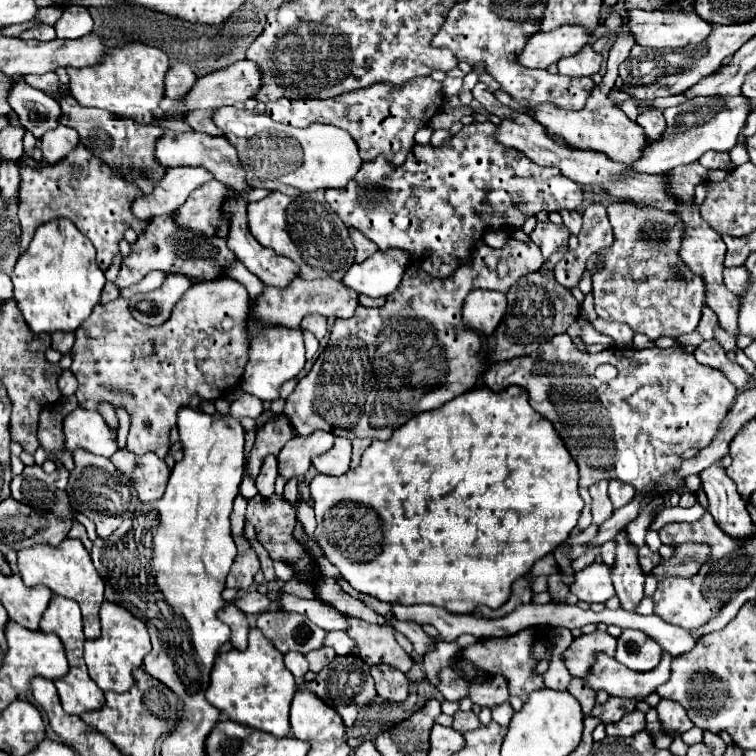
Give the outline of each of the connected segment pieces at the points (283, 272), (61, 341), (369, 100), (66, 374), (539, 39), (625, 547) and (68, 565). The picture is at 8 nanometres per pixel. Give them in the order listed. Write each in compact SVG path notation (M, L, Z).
M235 192L235 198L231 198L227 204L225 204L225 214L229 216L231 220L231 228L229 228L229 234L227 234L227 246L235 252L237 260L245 264L245 268L249 272L253 272L263 284L267 286L277 286L277 288L283 288L283 286L289 286L291 280L295 280L295 276L299 276L299 266L295 266L295 262L291 262L289 258L285 256L279 256L275 254L271 248L263 248L249 232L249 226L247 226L247 202L241 198L239 192Z
M53 334L51 338L53 338L53 348L59 350L61 354L67 354L75 344L75 334Z
M427 76L427 78L413 78L411 82L405 82L403 86L391 86L389 82L377 82L375 86L367 86L367 90L351 90L351 94L341 94L333 100L331 98L329 100L287 100L287 98L281 98L275 102L267 102L265 114L271 116L275 122L291 124L291 126L309 126L313 122L341 126L359 144L359 152L361 152L363 160L375 160L377 156L385 156L391 164L401 166L405 162L409 150L415 144L415 140L413 140L415 132L429 124L429 118L433 118L433 114L441 110L443 100L445 98L443 98L441 82L435 82L433 78Z
M63 370L63 374L59 376L59 388L63 396L73 396L77 390L77 378L71 374L71 370Z
M561 26L551 32L539 32L527 40L519 62L527 68L547 68L583 50L591 38L593 32L583 30L583 26Z
M625 528L617 534L615 544L617 544L615 564L611 568L613 586L617 590L617 598L621 600L621 606L629 612L635 612L635 608L643 600L645 574L637 560L637 548L629 542Z
M65 538L59 546L31 546L27 550L19 550L17 552L19 560L19 574L23 578L23 582L27 586L37 586L43 584L47 586L53 594L65 596L65 598L73 598L83 612L83 630L87 640L95 640L101 634L99 628L99 608L103 604L103 580L99 578L99 574L95 574L95 568L91 566L91 556L89 552L83 548L83 544L79 540L73 538Z

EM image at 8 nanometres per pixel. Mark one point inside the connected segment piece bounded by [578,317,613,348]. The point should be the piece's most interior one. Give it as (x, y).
(589, 335)

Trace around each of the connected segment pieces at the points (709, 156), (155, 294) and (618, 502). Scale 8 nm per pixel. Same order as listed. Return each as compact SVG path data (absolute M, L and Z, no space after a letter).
M707 152L699 158L699 162L709 170L725 170L725 172L731 170L731 158L725 152Z
M171 274L167 276L161 288L147 294L135 294L129 300L129 310L139 322L149 326L159 326L169 320L175 302L183 296L183 292L189 286L191 286L191 280L187 276Z
M611 480L611 482L609 482L609 498L611 498L611 502L613 502L615 508L621 508L621 506L629 504L629 502L633 500L633 496L635 496L633 486L621 484L621 482L617 482L617 480Z

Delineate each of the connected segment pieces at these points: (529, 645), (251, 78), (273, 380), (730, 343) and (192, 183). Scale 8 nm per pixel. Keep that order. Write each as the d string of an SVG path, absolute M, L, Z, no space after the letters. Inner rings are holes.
M525 628L525 630L521 630L513 636L505 636L505 638L481 638L481 640L477 640L477 644L465 648L461 652L461 656L465 660L473 662L473 666L477 666L487 676L503 674L509 680L509 694L519 696L525 702L533 690L539 690L545 686L543 676L533 676L533 668L537 666L537 660L531 654L535 642L537 642L535 630Z
M241 60L241 62L235 62L223 70L217 70L217 72L211 72L203 78L199 78L195 82L195 86L187 92L187 96L183 100L179 100L179 104L171 110L171 116L187 116L189 112L193 110L205 110L205 108L221 108L221 106L231 106L231 104L237 104L237 102L247 102L247 98L251 98L257 90L261 88L261 78L259 78L259 70L253 62L249 60Z
M251 308L247 314L247 338L249 338L249 362L245 366L245 374L241 380L241 388L265 402L279 398L279 388L283 382L295 378L305 366L305 346L303 346L303 332L301 328L287 330L285 326L267 326L267 330L259 330L259 334L251 334Z
M719 325L715 328L715 338L719 341L725 352L738 350L736 346L736 338L729 335Z
M203 166L169 168L161 184L153 190L153 194L137 198L133 202L133 214L141 220L147 220L175 212L179 206L183 206L183 202L195 188L209 180L213 180L213 176Z

